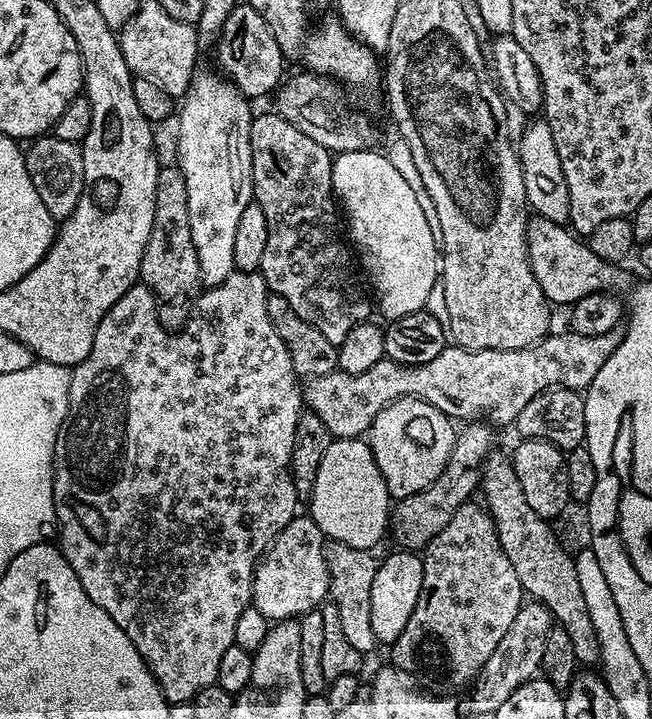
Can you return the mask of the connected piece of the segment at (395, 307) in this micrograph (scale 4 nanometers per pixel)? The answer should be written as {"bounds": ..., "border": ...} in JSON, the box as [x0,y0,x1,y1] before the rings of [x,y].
{"bounds":[332,151,438,322],"border":[[[376,151],[339,153],[332,161],[332,190],[343,215],[344,212],[348,215],[346,236],[359,263],[360,260],[364,263],[364,268],[372,279],[371,291],[374,293],[378,312],[385,316],[385,321],[391,322],[406,314],[421,311],[427,305],[424,303],[431,298],[432,287],[435,289],[438,284],[438,236],[426,211],[425,201],[420,200],[418,194],[410,190],[409,184],[402,179],[402,174],[398,174],[398,170],[390,166],[387,155],[383,151]]]}

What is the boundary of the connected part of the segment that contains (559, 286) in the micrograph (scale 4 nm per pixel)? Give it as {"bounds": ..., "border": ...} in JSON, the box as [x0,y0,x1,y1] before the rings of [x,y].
{"bounds":[528,218,628,302],"border":[[[539,218],[528,221],[528,261],[534,270],[534,278],[538,278],[538,286],[542,286],[542,294],[546,294],[550,302],[555,301],[556,296],[579,298],[591,292],[620,290],[616,288],[622,287],[628,280],[619,263],[598,258],[589,245],[565,225]]]}

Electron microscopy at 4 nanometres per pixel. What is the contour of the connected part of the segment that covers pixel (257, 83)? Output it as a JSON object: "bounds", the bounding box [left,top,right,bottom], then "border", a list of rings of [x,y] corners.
{"bounds":[214,2,286,97],"border":[[[247,2],[237,3],[236,9],[226,18],[219,36],[214,41],[219,71],[232,81],[232,85],[246,97],[275,93],[285,79],[286,57],[274,38],[274,30],[266,26],[266,18],[258,14]]]}

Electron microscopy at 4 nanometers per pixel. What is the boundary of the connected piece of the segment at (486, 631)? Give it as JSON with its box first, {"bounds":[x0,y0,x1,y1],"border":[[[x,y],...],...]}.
{"bounds":[390,504,526,694],"border":[[[463,504],[423,549],[424,573],[418,606],[414,606],[410,622],[406,622],[406,630],[390,645],[396,671],[405,677],[413,676],[421,689],[432,694],[467,689],[486,658],[502,642],[506,630],[510,630],[510,622],[514,622],[526,600],[518,573],[510,566],[506,550],[502,550],[496,521],[487,507],[477,504]]]}

